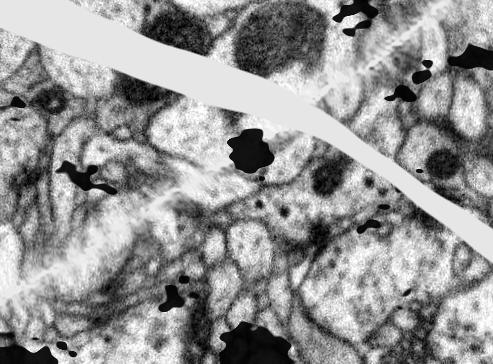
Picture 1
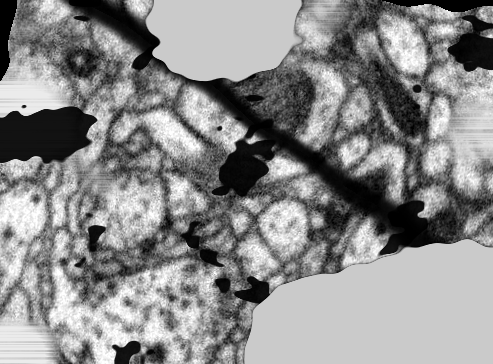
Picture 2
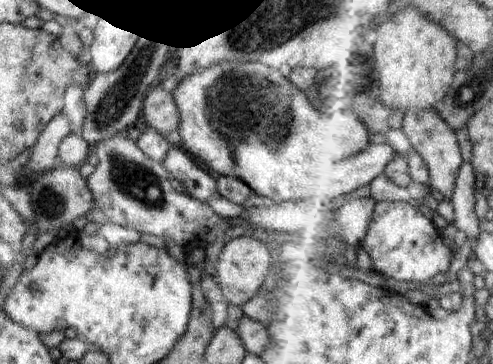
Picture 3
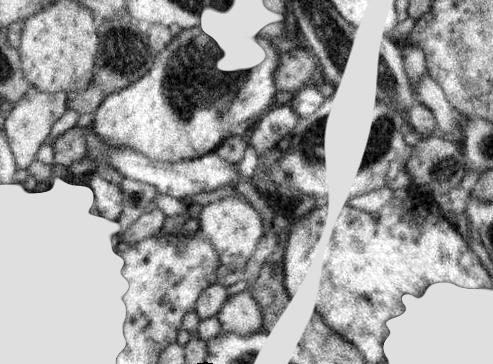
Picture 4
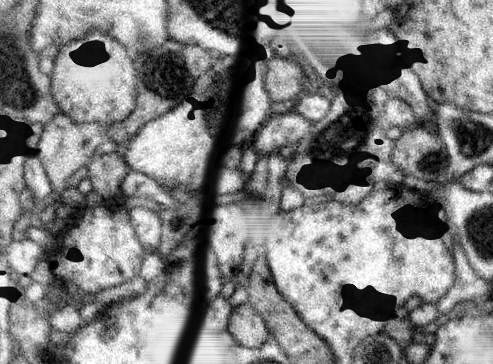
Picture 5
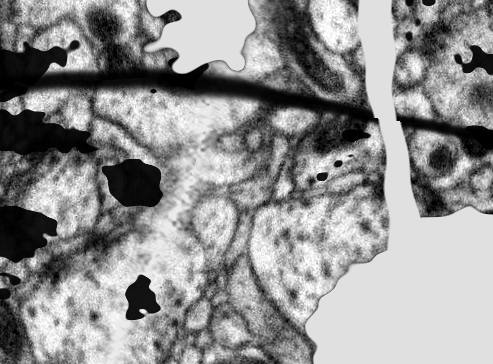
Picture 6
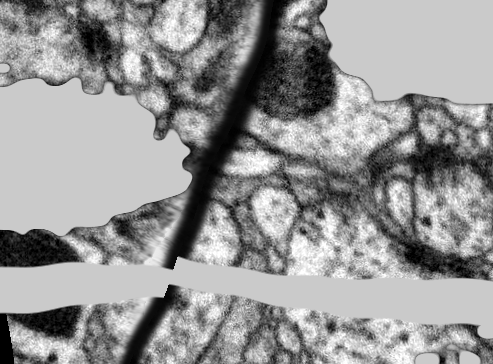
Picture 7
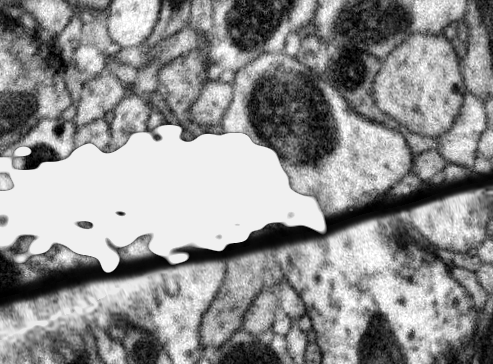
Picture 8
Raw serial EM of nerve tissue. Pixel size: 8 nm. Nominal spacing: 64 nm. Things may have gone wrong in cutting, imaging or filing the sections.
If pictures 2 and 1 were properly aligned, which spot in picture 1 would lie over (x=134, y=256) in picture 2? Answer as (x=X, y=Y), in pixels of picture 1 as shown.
(x=97, y=305)

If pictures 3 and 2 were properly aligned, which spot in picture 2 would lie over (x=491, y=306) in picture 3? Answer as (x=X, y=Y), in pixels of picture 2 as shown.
(x=31, y=274)

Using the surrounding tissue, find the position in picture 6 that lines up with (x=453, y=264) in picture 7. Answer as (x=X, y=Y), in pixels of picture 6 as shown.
(x=58, y=256)

